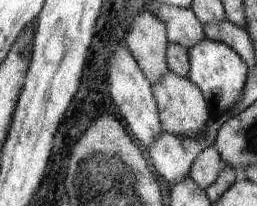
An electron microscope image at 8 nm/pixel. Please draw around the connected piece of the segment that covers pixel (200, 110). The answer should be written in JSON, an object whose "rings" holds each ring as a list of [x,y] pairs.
{"rings":[[[172,71],[151,84],[156,101],[159,119],[164,131],[185,137],[197,137],[206,127],[210,119],[207,100],[202,91],[188,78],[182,78]]]}

